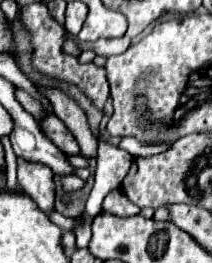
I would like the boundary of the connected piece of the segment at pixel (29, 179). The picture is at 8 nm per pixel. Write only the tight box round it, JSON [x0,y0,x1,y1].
[18,158,54,214]

